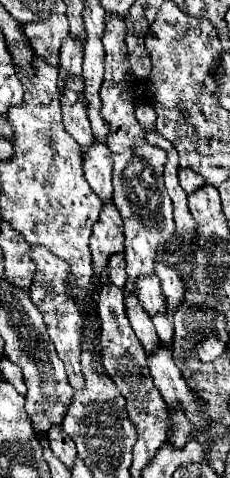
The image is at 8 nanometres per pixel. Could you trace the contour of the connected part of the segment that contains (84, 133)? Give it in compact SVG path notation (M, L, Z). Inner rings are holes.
M80 75L76 79L68 79L68 85L62 93L62 117L64 117L64 129L76 139L82 153L86 153L92 147L94 135L90 131L88 115L84 111L84 93L82 93L82 79Z

